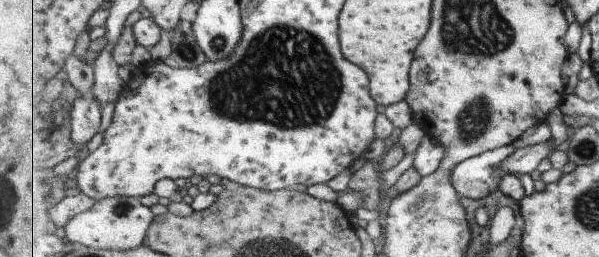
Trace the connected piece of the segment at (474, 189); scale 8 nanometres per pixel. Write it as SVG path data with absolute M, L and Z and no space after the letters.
M510 144L463 161L452 171L452 183L456 191L461 196L477 200L501 189L500 181L508 173L502 171L500 165L506 163L516 151L518 147Z

